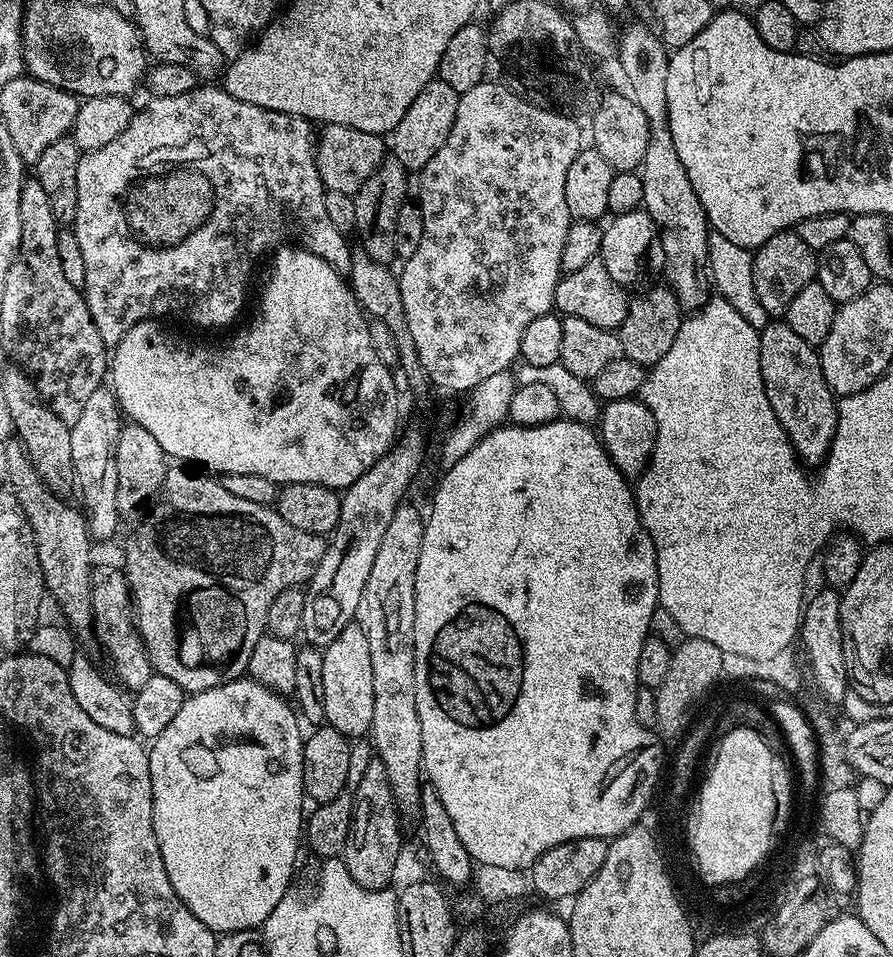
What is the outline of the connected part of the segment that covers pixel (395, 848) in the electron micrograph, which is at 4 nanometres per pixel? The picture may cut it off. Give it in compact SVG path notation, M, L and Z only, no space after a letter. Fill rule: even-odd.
M377 756L371 757L371 759L368 764L365 763L363 776L354 792L355 806L353 807L351 832L348 835L342 859L344 865L350 871L351 878L354 882L357 882L358 886L362 886L364 889L384 889L391 887L400 860L400 850L402 848L400 820L402 821L402 813L397 806L390 780L386 775L386 766Z

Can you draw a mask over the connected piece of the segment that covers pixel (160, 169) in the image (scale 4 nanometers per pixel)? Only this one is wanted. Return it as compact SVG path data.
M197 86L186 94L178 94L178 98L152 98L149 101L141 112L139 109L133 115L130 126L126 126L126 130L122 130L122 134L118 134L114 142L102 146L102 150L83 153L78 162L78 206L74 229L76 228L76 244L80 247L81 258L84 259L82 291L90 310L90 318L94 318L94 326L98 326L98 334L102 334L105 346L116 345L138 322L164 318L164 315L181 316L200 328L224 328L227 324L234 323L236 315L244 308L244 299L248 296L248 279L252 276L256 259L264 251L267 253L275 250L288 241L318 254L341 274L351 269L353 249L348 248L344 241L347 240L345 233L334 226L333 217L326 214L326 189L316 165L318 136L315 131L312 133L313 121L302 116L282 114L278 110L266 110L262 106L250 106L250 102L242 102L231 96L223 86Z

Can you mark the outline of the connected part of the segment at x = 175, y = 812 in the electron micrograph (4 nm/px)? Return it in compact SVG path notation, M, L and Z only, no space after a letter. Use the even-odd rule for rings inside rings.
M241 678L231 680L222 686L214 686L205 692L191 693L185 699L182 710L174 714L170 726L162 730L148 748L150 762L150 778L152 779L152 809L154 810L154 834L158 838L158 850L162 850L162 862L166 866L166 874L170 878L170 886L182 898L182 902L198 918L198 922L206 925L210 931L223 934L241 932L247 928L259 929L270 918L274 906L282 902L282 898L293 887L292 875L296 872L296 851L302 848L302 833L306 828L306 793L304 791L304 741L305 733L300 733L301 717L291 703L288 704L279 692L271 692L257 680Z

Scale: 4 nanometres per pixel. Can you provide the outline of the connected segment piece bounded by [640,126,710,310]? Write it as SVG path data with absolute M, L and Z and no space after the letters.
M660 126L655 134L650 134L640 177L644 183L643 211L652 215L656 229L660 231L664 251L662 264L665 269L668 267L667 283L685 309L698 309L710 299L710 225L706 210L702 210L702 202L698 202L698 194L694 194L694 186L690 186L686 166L682 166L682 158L678 158L678 150L674 150L674 138L670 134L670 128Z

